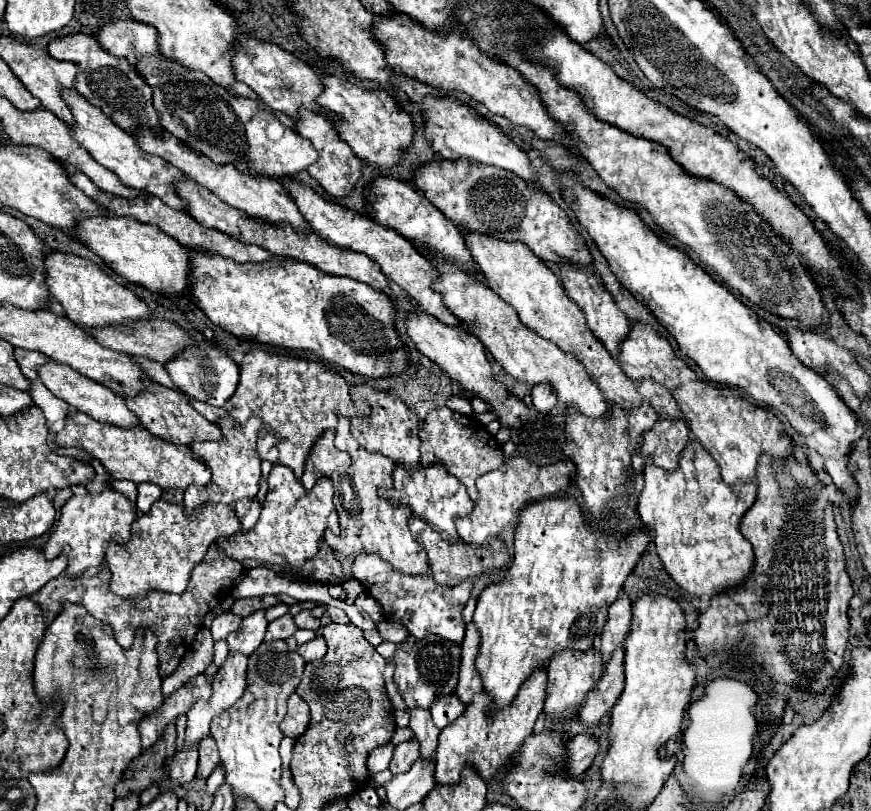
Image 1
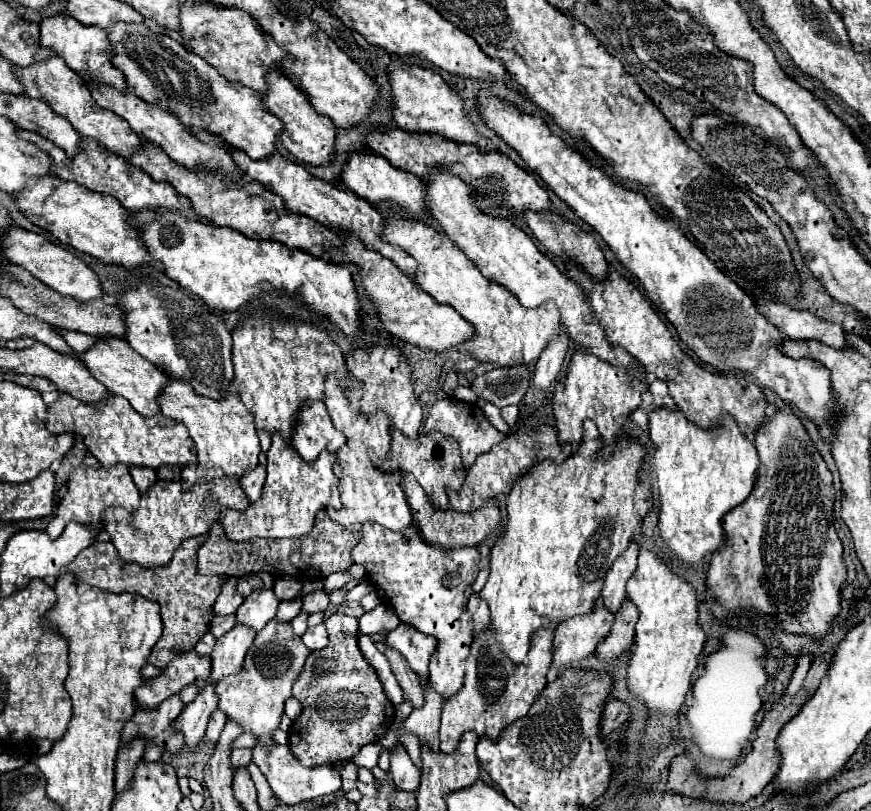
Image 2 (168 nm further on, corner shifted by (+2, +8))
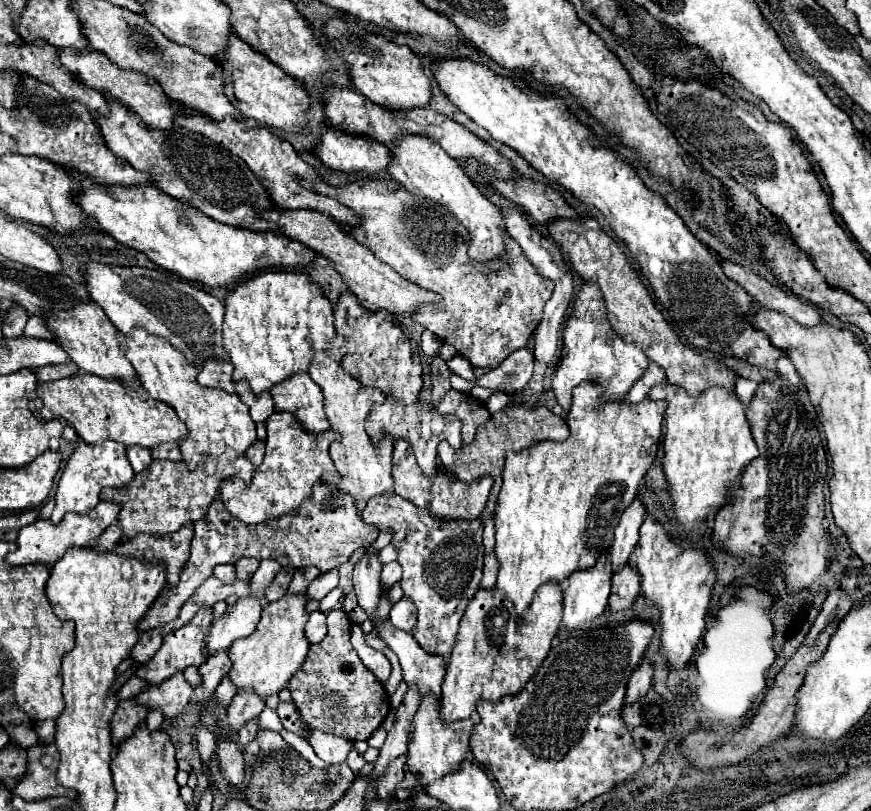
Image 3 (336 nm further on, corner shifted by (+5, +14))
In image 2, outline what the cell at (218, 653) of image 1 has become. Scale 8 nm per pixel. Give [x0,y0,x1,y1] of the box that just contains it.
[209,614,236,639]

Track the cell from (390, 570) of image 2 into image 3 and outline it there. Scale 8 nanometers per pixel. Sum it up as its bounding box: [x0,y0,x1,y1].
[362,492,484,656]

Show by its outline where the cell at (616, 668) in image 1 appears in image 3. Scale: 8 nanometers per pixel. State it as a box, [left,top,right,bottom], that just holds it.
[610,566,640,612]

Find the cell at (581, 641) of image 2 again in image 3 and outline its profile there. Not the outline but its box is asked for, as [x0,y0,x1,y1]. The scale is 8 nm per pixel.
[562,556,612,632]

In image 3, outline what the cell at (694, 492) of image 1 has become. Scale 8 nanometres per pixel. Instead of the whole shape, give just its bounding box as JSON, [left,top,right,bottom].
[648,384,758,532]

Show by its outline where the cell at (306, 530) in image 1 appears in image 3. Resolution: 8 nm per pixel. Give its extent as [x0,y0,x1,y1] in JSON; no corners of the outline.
[220,412,338,524]

